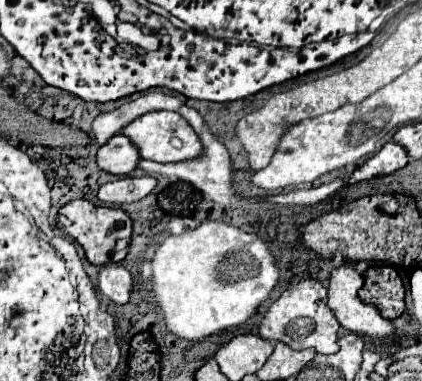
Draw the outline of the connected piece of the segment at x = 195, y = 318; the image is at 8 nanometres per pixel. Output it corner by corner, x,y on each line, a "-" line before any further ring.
206,221
182,235
168,235
162,241
162,245
152,257
150,281
154,303
162,311
168,333
180,339
200,341
204,337
218,335
224,329
234,329
242,325
256,311
256,307
266,301
266,297
278,283
278,277
280,273
274,263
274,257
262,239
226,223

